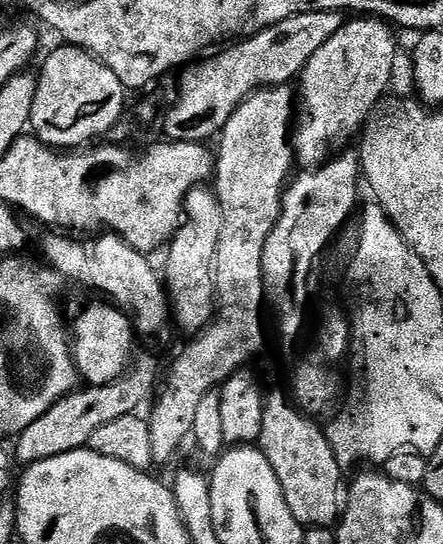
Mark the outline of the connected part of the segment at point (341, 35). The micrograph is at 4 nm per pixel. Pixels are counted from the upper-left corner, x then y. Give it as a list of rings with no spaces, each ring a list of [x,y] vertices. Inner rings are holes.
[[[353,16],[350,19],[350,22],[349,19],[342,21],[339,30],[327,40],[327,44],[323,44],[323,48],[319,48],[319,52],[315,52],[315,56],[311,56],[299,75],[299,109],[291,130],[293,153],[298,167],[320,166],[330,157],[329,149],[337,141],[345,142],[353,133],[356,135],[369,121],[377,103],[386,97],[385,89],[393,78],[393,57],[397,54],[397,42],[393,39],[394,27],[380,18]]]

